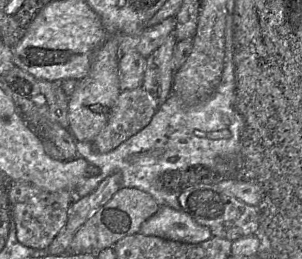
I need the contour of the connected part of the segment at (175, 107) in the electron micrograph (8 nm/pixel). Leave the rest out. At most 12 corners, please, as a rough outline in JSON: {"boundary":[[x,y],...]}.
{"boundary":[[233,51],[213,94],[172,92],[150,123],[89,165],[73,194],[116,172],[159,206],[181,210],[176,174],[239,171]]}

